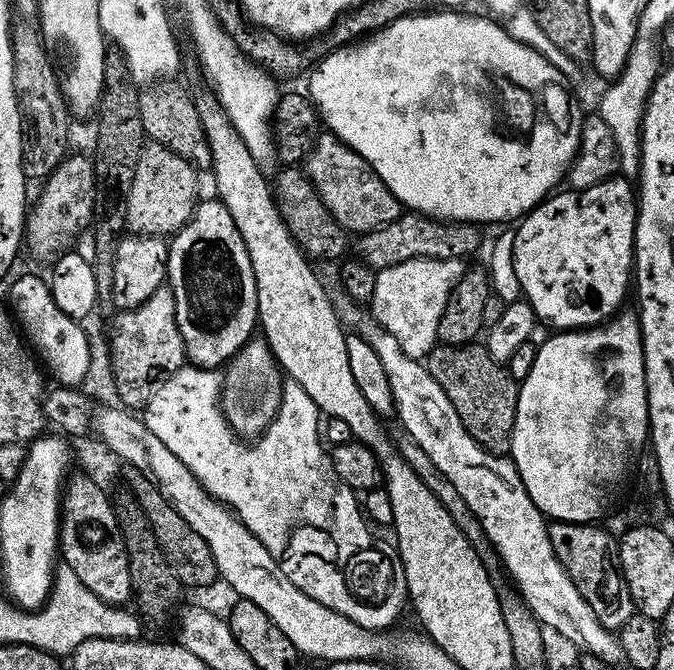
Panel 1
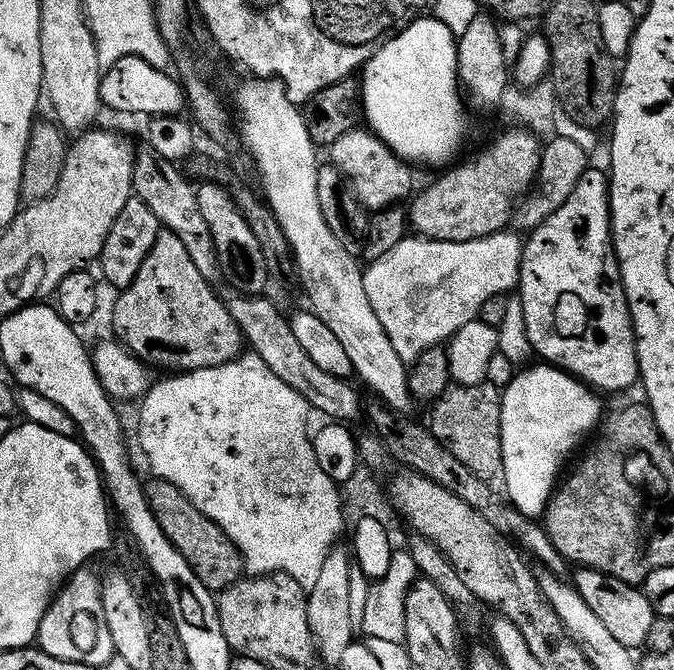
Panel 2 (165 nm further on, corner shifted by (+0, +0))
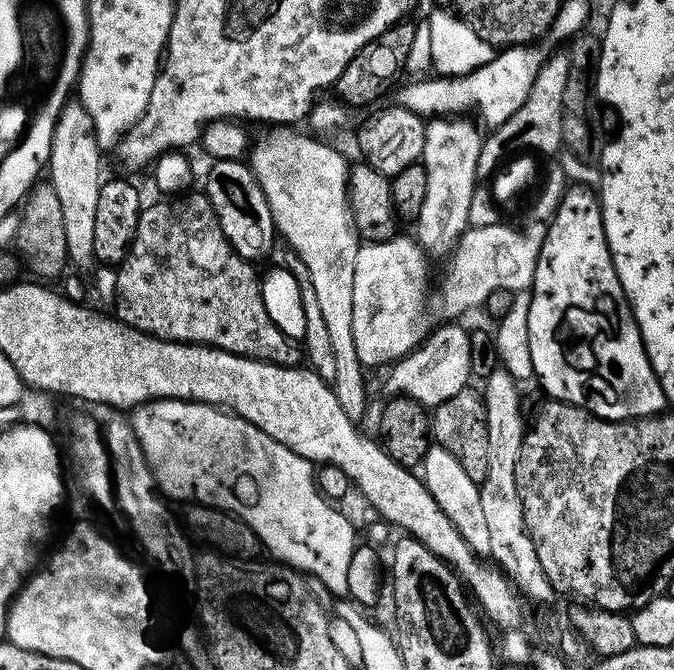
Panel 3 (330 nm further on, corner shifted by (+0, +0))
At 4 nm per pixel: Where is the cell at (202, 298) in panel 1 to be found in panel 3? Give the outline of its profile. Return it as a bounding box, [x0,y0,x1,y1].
[203,159,278,262]

